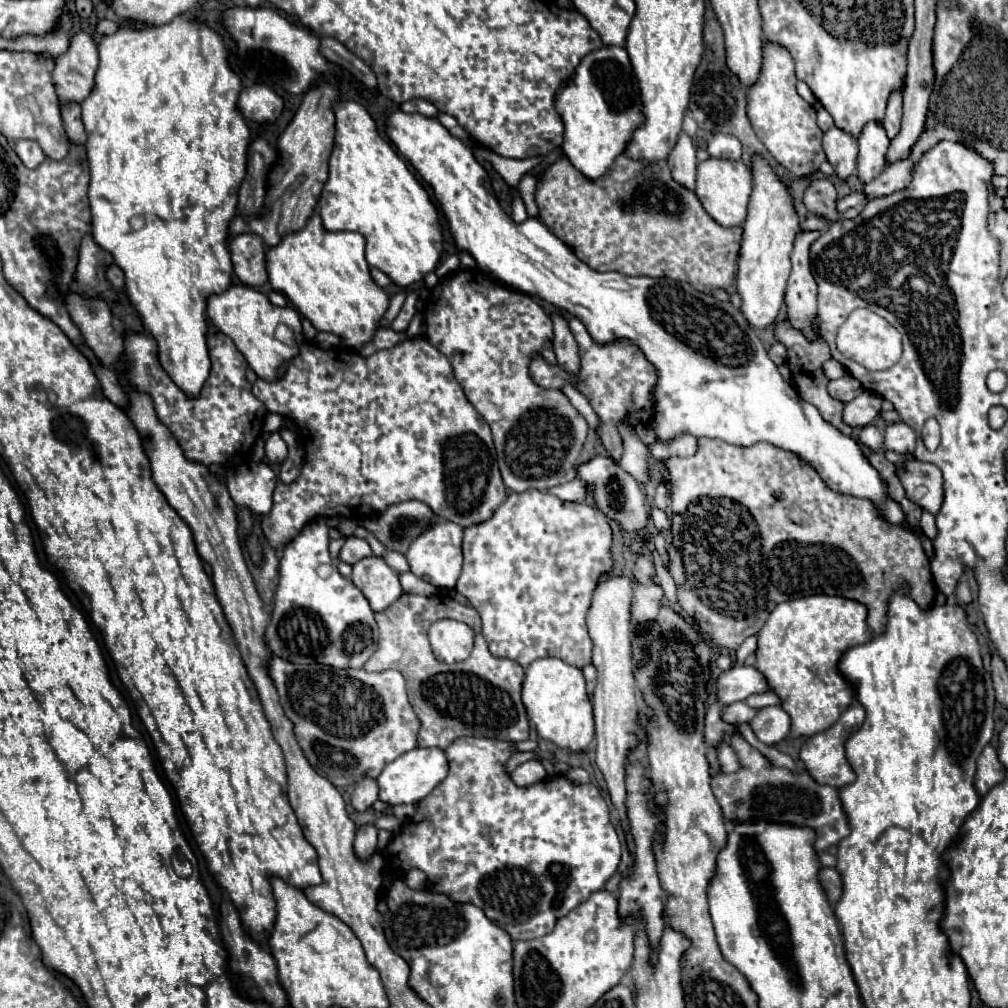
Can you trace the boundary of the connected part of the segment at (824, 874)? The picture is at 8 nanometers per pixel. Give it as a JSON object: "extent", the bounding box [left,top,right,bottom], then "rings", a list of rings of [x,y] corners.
{"extent":[820,868,842,904],"rings":[[[822,868],[820,870],[820,882],[828,894],[830,904],[836,904],[842,896],[842,878],[836,868]]]}

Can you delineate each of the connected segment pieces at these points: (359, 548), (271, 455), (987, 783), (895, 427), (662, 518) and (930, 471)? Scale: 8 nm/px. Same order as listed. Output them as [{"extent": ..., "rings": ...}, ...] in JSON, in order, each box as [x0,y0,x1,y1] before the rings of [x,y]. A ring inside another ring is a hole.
[{"extent":[338,536,372,564],"rings":[[[348,536],[340,554],[338,554],[338,560],[340,562],[346,562],[346,564],[356,564],[358,560],[370,556],[372,550],[368,546],[366,540],[360,540],[360,538],[354,538],[354,536]]]},{"extent":[266,434,288,464],"rings":[[[272,434],[268,440],[266,440],[266,458],[270,462],[278,462],[282,464],[288,456],[288,448],[286,448],[286,442],[280,438],[280,434]]]},{"extent":[976,744,1006,796],"rings":[[[988,744],[978,758],[978,770],[976,770],[976,790],[978,790],[978,794],[986,796],[988,790],[992,790],[1004,778],[1006,778],[1006,768],[998,760],[996,748],[992,744]]]},{"extent":[884,422,916,454],"rings":[[[904,422],[888,424],[884,446],[886,450],[894,450],[898,454],[912,454],[916,448],[916,432]]]},{"extent":[652,508,670,530],"rings":[[[652,508],[652,522],[654,522],[654,526],[658,528],[658,530],[666,530],[668,526],[670,526],[670,516],[668,516],[668,512],[666,510],[662,510],[662,508]]]},{"extent":[896,458,942,514],"rings":[[[910,458],[908,464],[896,464],[900,482],[904,482],[906,496],[920,508],[936,514],[942,506],[942,472],[930,462]]]}]

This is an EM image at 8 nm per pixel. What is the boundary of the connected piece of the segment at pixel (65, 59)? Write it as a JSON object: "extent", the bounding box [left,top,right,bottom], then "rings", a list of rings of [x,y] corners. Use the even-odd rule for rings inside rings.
{"extent":[52,32,100,104],"rings":[[[78,32],[72,36],[68,52],[54,60],[56,66],[52,72],[52,82],[60,102],[82,104],[94,90],[94,78],[100,62],[94,40],[88,34]]]}

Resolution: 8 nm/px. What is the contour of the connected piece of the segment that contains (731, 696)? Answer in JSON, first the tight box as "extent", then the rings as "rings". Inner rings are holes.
{"extent":[718,666,770,704],"rings":[[[732,666],[718,678],[718,700],[734,704],[752,694],[770,692],[766,676],[754,666]]]}

